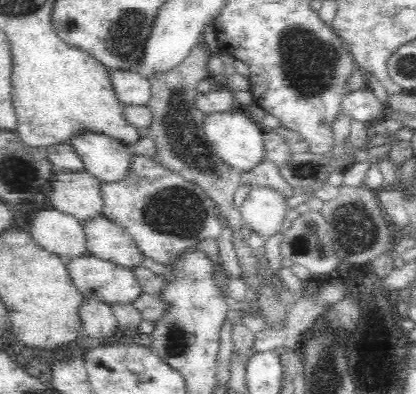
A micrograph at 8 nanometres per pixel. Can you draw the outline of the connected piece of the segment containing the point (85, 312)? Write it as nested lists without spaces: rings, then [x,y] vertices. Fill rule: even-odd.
[[[85,299],[80,308],[84,335],[100,339],[102,343],[112,342],[119,326],[112,307],[108,304]]]

